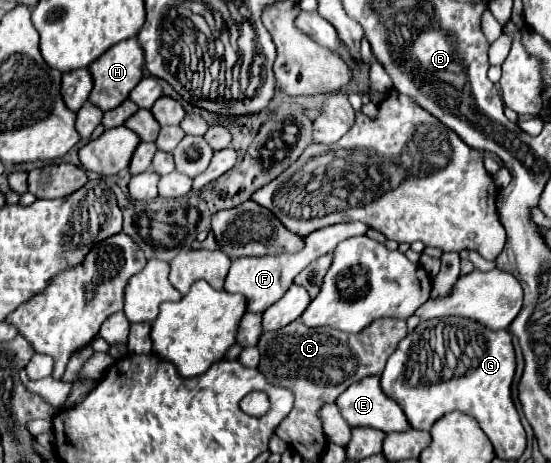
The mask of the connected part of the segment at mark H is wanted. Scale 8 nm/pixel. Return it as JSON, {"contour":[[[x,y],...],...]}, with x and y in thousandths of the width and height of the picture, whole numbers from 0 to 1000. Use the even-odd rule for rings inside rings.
{"contour":[[[247,82],[207,95],[200,108],[192,108],[192,117],[185,117],[185,125],[178,125],[178,134],[167,134],[160,143],[160,151],[163,151],[167,168],[171,168],[171,190],[167,190],[160,216],[171,229],[178,229],[181,238],[189,238],[189,242],[211,233],[214,225],[221,225],[232,212],[236,194],[254,177],[258,143],[261,143],[261,112],[250,99]]]}

